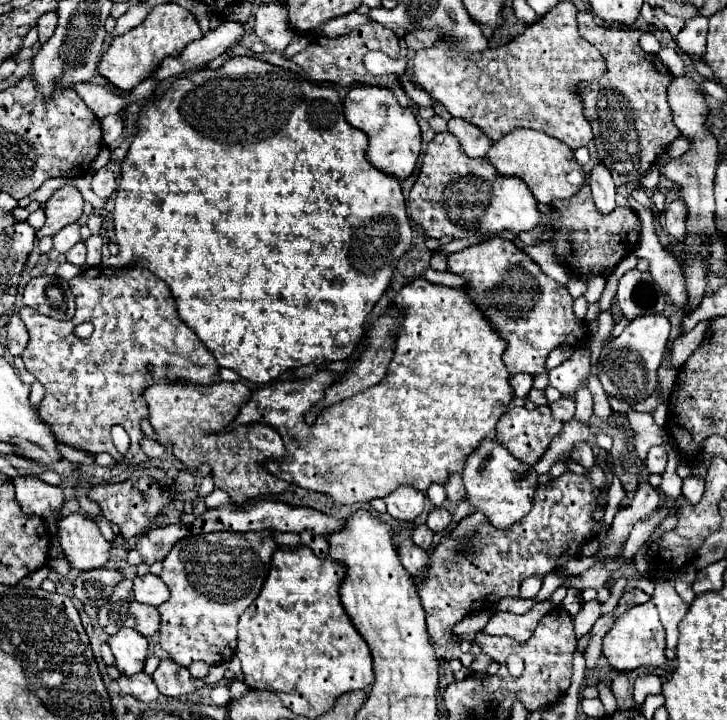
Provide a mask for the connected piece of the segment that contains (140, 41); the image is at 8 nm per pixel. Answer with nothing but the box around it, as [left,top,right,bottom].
[97,2,203,90]

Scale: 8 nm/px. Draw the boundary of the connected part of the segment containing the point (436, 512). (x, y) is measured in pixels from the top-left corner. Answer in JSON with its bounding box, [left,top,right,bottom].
[425,506,451,532]

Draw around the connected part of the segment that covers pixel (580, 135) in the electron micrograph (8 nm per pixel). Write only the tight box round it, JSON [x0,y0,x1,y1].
[413,2,605,148]

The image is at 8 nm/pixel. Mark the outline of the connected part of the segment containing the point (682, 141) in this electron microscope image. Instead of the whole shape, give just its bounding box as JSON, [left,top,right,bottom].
[667,136,689,156]

